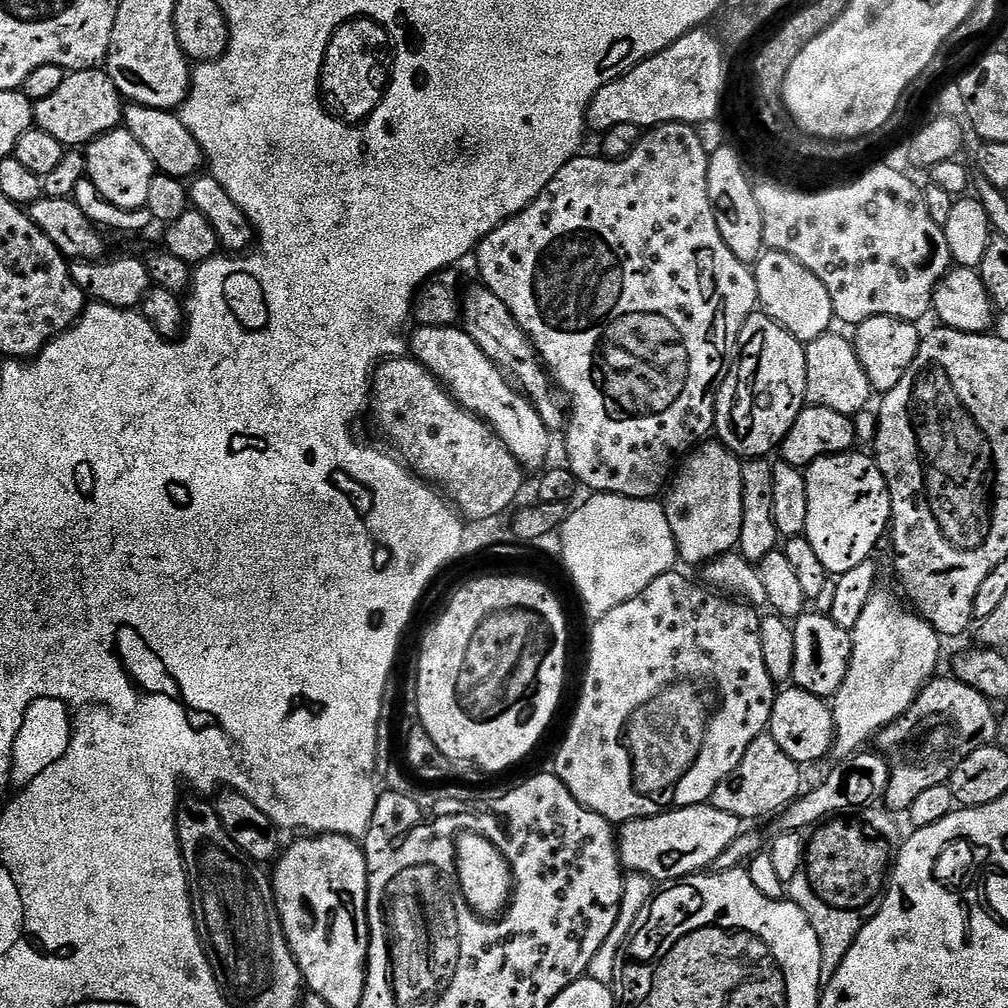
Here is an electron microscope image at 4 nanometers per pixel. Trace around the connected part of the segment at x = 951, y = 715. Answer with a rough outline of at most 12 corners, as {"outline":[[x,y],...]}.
{"outline":[[929,680],[879,733],[882,800],[907,813],[997,739],[993,701]]}

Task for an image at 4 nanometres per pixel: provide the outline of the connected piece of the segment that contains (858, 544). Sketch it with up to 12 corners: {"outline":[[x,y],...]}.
{"outline":[[859,450],[806,469],[804,535],[846,574],[893,519],[888,483]]}

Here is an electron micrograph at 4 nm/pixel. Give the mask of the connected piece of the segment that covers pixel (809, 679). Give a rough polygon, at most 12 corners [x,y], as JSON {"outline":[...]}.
{"outline":[[826,614],[794,624],[795,687],[835,697],[852,657]]}

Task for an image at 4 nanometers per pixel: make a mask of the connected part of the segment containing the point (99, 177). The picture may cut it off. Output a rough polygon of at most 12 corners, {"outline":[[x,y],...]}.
{"outline":[[121,126],[87,145],[86,179],[122,210],[146,208],[158,169]]}

